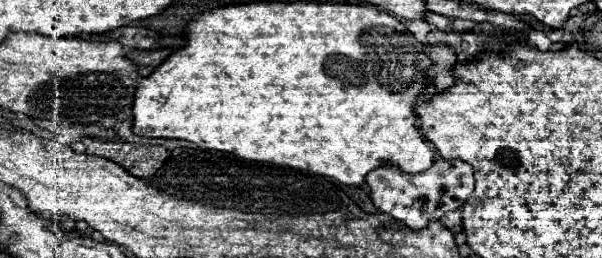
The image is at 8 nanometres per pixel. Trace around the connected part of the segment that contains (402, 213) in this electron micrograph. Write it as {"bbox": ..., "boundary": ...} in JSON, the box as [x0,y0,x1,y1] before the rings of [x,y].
{"bbox":[365,156,475,230],"boundary":[[[435,156],[433,166],[421,174],[401,172],[393,164],[379,166],[365,176],[365,184],[369,186],[369,196],[379,212],[391,214],[395,220],[405,222],[413,230],[425,228],[429,220],[439,220],[447,210],[459,208],[475,188],[473,168],[467,162],[459,158],[447,160],[441,156]]]}

